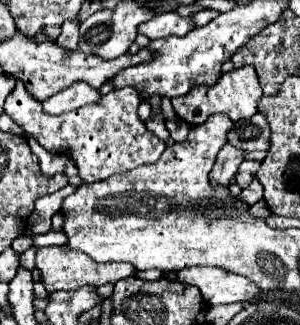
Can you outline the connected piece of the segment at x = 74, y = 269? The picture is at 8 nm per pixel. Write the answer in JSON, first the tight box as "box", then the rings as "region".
{"box":[36,246,134,294],"region":[[[66,246],[38,248],[38,252],[36,252],[36,268],[40,270],[42,284],[50,294],[58,292],[58,290],[76,290],[76,288],[80,288],[84,284],[102,286],[106,282],[118,282],[122,278],[134,276],[134,266],[128,262],[94,262],[84,252],[74,252],[74,250],[66,248]]]}

